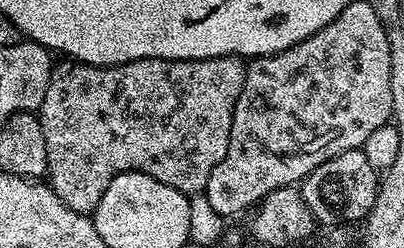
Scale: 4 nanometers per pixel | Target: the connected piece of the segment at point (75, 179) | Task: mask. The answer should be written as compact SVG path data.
M221 56L211 60L137 60L127 64L117 64L111 68L81 64L80 61L69 58L62 58L59 61L59 64L57 61L51 67L48 90L36 115L40 126L43 127L44 140L47 143L48 186L58 195L60 202L64 202L64 206L83 214L92 214L98 209L100 198L104 198L104 190L108 190L112 178L125 172L143 172L156 178L156 182L164 182L164 186L172 186L187 194L205 193L208 178L212 178L212 170L216 170L216 166L224 158L230 145L232 118L246 77L246 64L239 57Z

